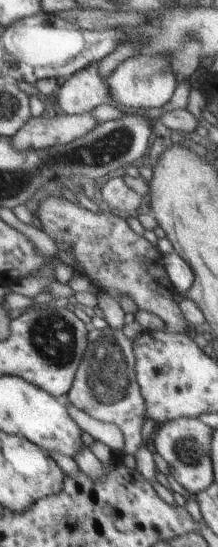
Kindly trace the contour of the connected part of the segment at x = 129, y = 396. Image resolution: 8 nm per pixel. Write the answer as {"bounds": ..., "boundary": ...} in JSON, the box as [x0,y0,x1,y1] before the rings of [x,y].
{"bounds":[66,326,147,457],"boundary":[[[109,326],[104,330],[91,330],[87,334],[87,341],[86,352],[66,398],[91,417],[118,425],[125,438],[125,454],[135,457],[143,444],[140,430],[147,410],[135,373],[133,342],[127,339],[122,329]]]}

